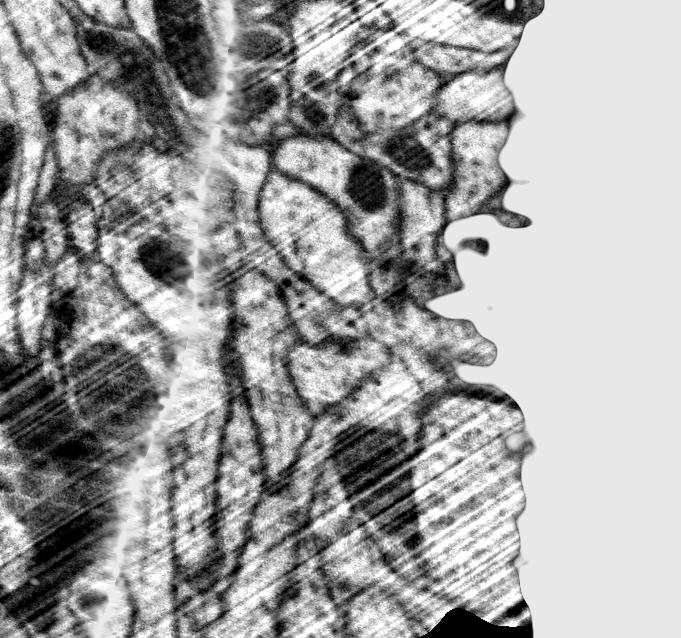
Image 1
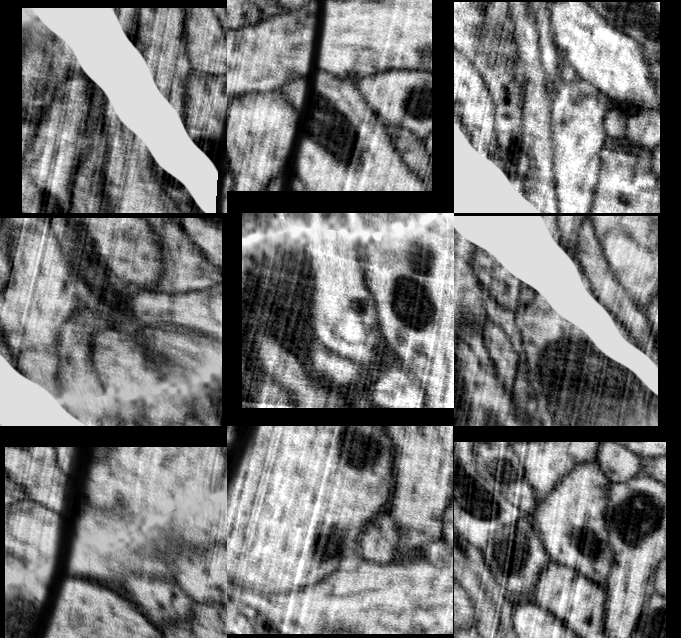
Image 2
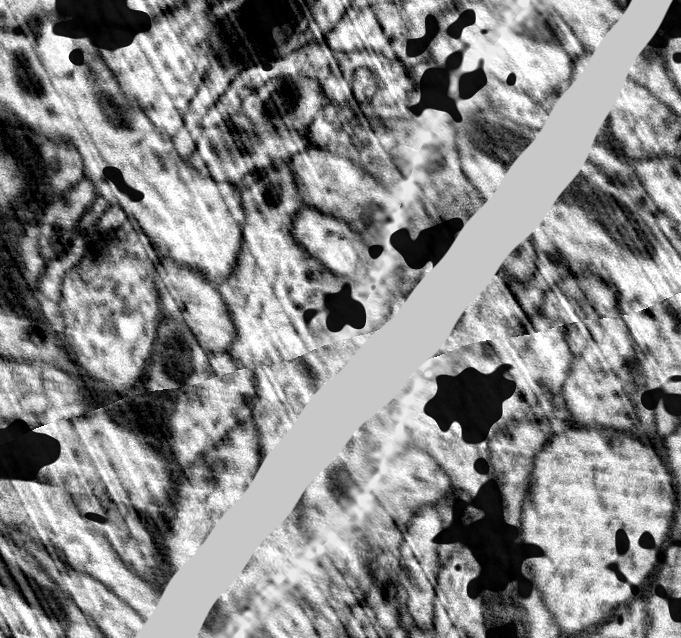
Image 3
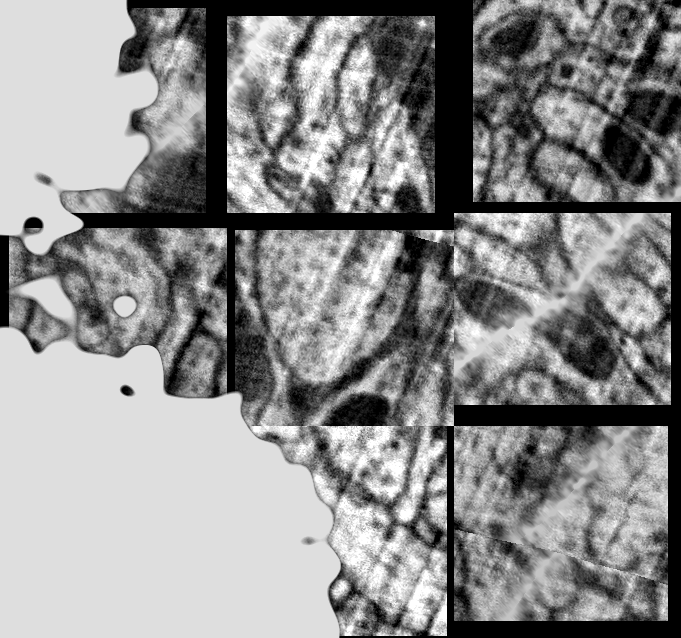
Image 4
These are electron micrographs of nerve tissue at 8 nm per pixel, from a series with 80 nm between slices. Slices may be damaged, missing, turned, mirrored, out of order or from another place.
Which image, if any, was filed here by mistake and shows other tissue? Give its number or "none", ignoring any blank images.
none

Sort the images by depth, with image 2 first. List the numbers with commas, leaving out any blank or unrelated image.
2, 1, 4, 3

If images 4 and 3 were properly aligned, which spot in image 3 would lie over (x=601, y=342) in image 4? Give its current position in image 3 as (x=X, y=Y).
(x=645, y=228)

